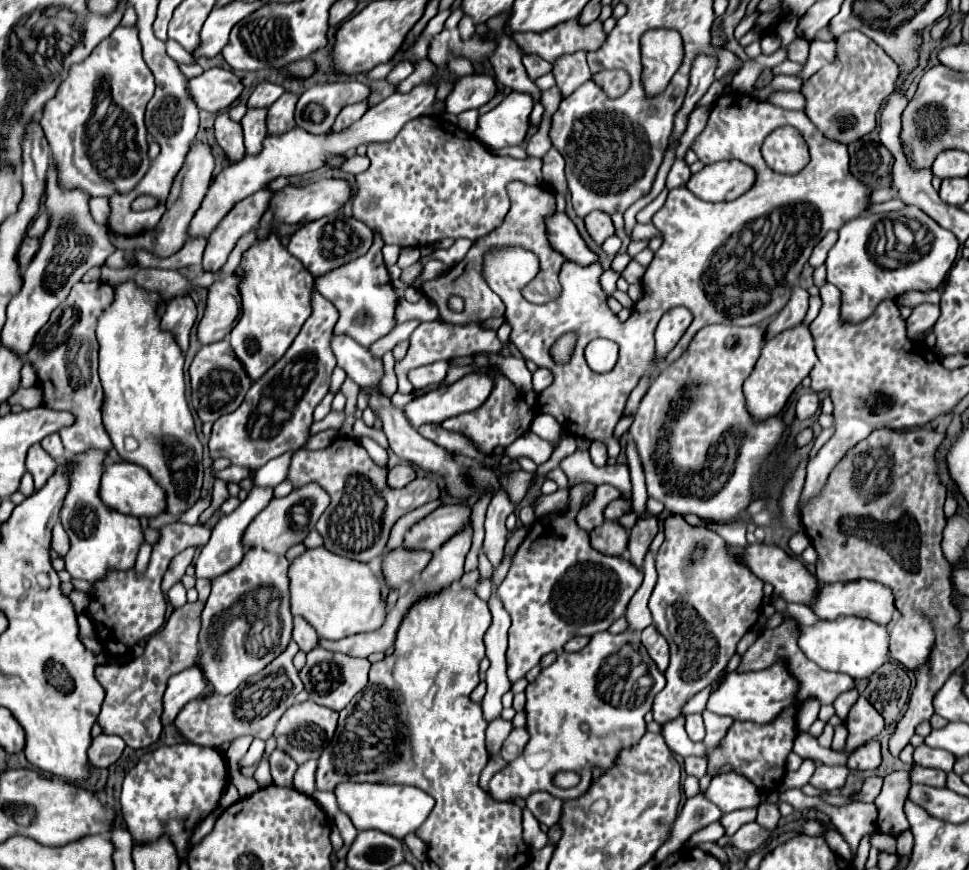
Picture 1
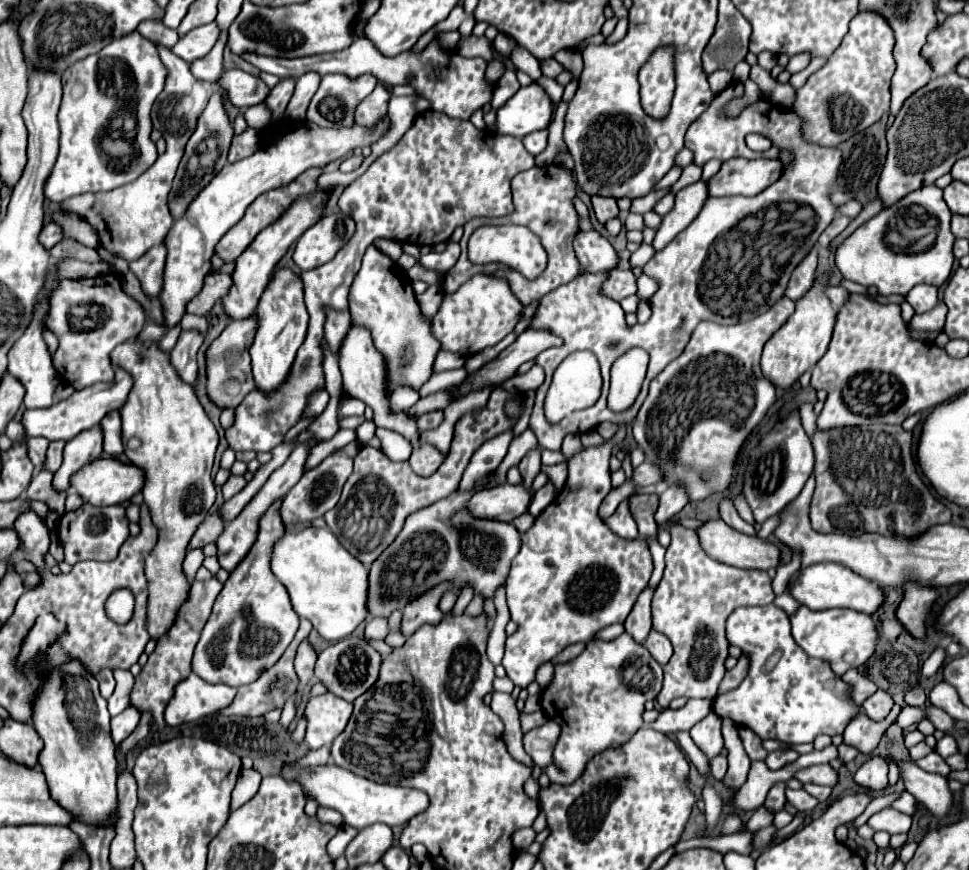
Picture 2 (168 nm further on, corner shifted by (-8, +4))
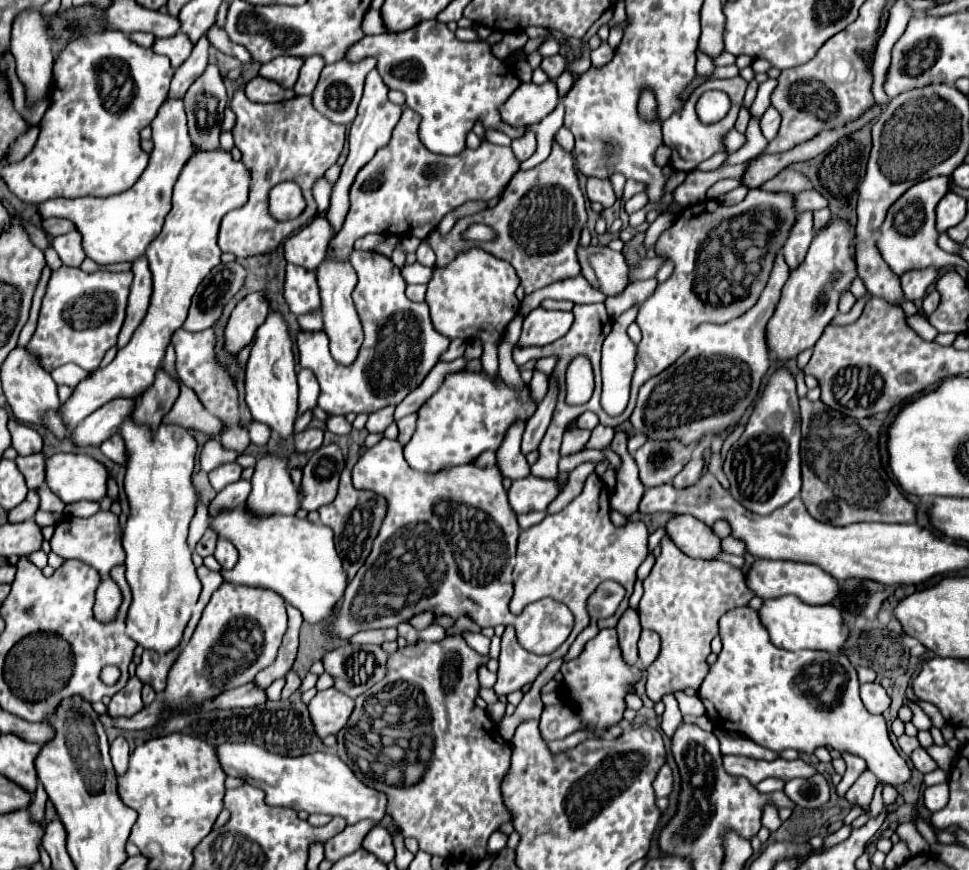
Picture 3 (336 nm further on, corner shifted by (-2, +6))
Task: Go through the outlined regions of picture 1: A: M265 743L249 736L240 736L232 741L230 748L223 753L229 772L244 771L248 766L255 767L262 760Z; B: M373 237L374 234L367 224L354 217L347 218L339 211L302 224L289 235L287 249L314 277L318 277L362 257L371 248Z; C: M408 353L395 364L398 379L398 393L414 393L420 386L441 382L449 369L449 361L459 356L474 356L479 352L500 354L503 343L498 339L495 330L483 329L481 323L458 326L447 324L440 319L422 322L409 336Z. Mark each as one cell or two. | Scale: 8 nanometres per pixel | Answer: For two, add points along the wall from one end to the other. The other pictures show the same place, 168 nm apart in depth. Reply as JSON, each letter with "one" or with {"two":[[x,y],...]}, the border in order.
{"A":{"two":[[252,739],[246,752],[239,760],[239,768],[241,770]]},"B":"one","C":{"two":[[448,361],[438,360],[412,368],[406,374],[406,380],[415,390]]}}

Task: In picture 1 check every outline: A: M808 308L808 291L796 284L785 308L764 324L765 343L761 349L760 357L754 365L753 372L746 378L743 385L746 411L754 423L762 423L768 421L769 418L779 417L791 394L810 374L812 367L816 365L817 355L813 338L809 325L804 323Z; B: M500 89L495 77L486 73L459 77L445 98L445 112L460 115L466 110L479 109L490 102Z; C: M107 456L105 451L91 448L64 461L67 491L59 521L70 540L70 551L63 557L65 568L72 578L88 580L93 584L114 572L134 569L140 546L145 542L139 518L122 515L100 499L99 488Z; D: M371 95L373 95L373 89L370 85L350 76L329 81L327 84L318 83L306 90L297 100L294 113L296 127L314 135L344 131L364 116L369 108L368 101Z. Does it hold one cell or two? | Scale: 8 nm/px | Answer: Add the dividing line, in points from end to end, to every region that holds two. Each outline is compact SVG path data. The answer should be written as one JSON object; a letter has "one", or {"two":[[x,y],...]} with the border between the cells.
{"A":{"two":[[803,322],[785,329],[765,341]]},"B":"one","C":"one","D":{"two":[[367,101],[357,101],[347,105],[336,116],[330,128],[331,131]]}}

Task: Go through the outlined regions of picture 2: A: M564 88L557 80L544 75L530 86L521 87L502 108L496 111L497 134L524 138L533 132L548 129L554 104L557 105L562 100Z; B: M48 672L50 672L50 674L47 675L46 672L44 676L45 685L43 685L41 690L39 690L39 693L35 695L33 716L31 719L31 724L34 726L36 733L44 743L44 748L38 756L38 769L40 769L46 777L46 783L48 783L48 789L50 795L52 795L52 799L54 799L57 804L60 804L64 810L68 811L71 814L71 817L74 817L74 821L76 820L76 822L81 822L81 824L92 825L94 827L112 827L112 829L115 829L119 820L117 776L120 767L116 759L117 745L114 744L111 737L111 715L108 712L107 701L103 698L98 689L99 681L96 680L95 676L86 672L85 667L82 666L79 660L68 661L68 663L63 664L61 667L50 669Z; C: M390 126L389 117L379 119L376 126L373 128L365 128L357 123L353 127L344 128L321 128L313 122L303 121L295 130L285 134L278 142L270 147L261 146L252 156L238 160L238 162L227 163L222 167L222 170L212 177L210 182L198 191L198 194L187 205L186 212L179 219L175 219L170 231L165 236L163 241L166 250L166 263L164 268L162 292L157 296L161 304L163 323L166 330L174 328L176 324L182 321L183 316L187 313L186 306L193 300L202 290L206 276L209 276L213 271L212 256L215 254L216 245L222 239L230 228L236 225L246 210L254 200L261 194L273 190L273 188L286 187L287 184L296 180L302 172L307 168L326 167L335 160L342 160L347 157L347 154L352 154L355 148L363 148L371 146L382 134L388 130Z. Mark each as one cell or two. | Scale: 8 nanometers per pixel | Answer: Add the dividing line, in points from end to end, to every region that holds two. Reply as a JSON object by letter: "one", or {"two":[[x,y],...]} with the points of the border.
{"A":{"two":[[536,81],[550,97],[553,104]]},"B":"one","C":"one"}

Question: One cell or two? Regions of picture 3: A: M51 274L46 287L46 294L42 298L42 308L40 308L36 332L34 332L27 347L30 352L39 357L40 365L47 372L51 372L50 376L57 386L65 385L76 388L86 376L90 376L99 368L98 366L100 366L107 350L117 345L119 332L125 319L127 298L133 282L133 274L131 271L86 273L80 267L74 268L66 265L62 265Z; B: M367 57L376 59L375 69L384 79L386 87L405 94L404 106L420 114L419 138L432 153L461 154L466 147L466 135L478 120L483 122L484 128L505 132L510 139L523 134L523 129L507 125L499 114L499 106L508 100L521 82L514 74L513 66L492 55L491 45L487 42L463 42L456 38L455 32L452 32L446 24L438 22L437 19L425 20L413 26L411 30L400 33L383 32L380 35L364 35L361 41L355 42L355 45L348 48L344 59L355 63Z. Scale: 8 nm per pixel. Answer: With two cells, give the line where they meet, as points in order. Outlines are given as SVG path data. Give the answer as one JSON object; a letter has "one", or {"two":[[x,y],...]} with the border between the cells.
{"A":{"two":[[51,372],[59,365],[68,362],[76,363],[81,368],[91,372]]},"B":"one"}

